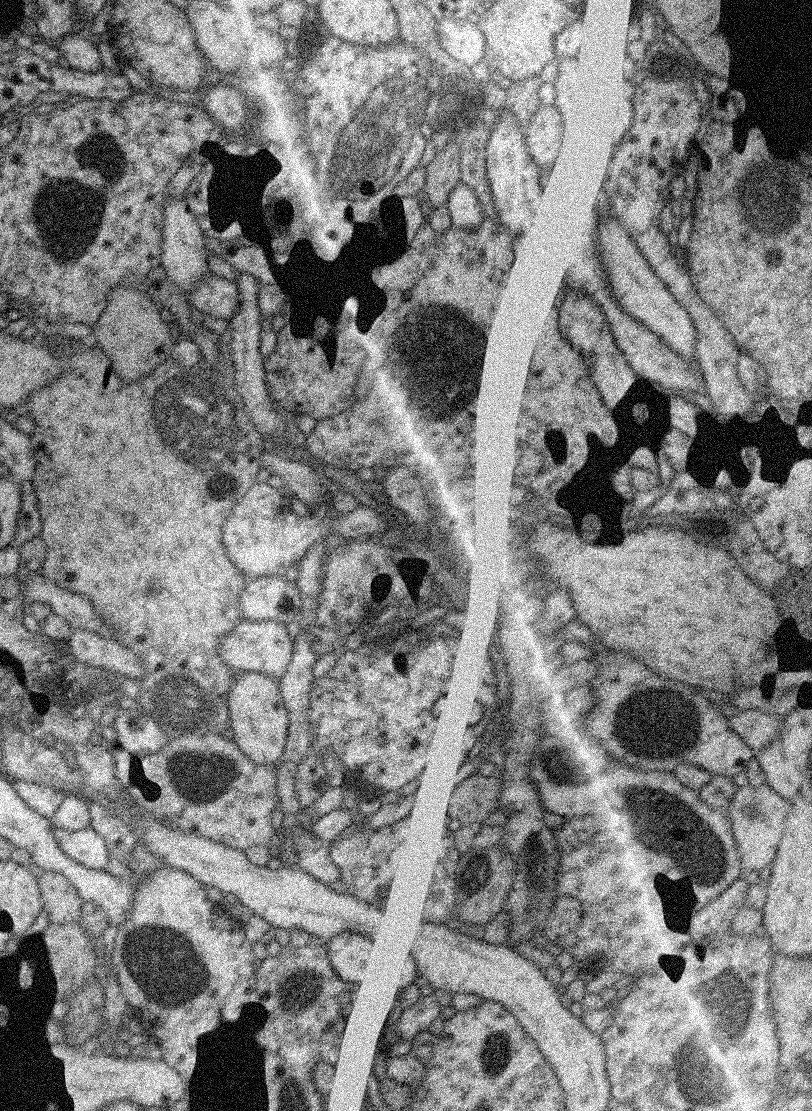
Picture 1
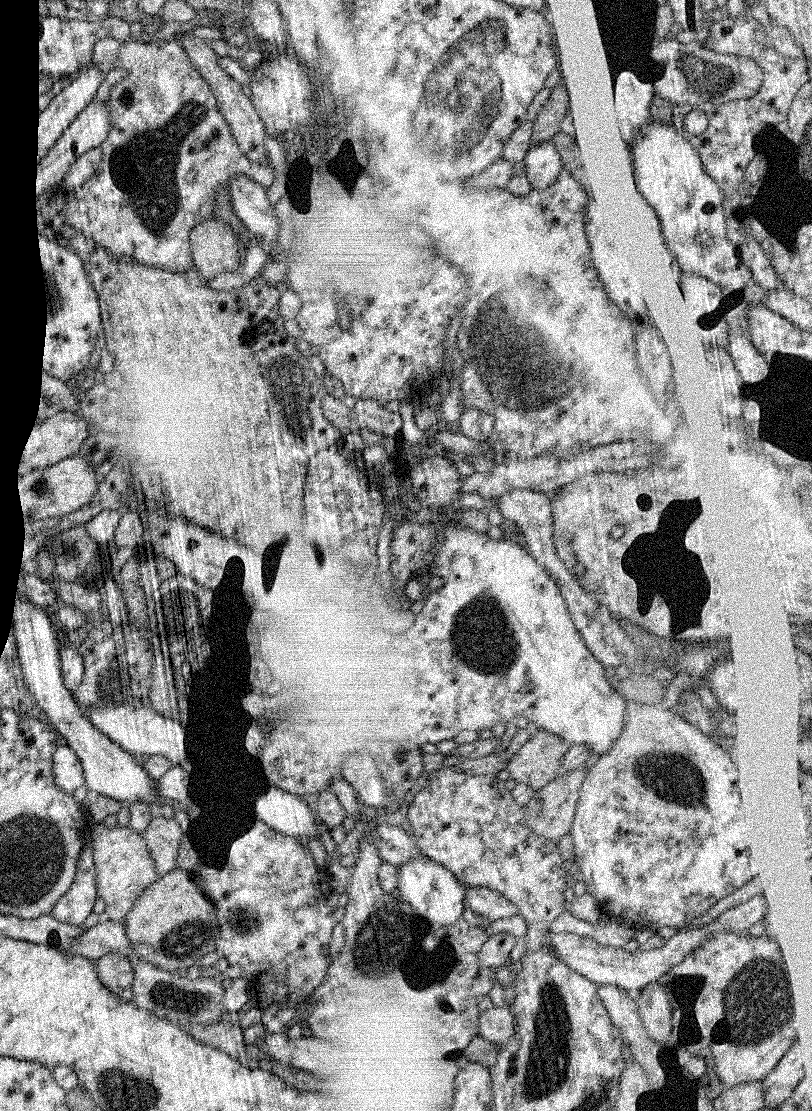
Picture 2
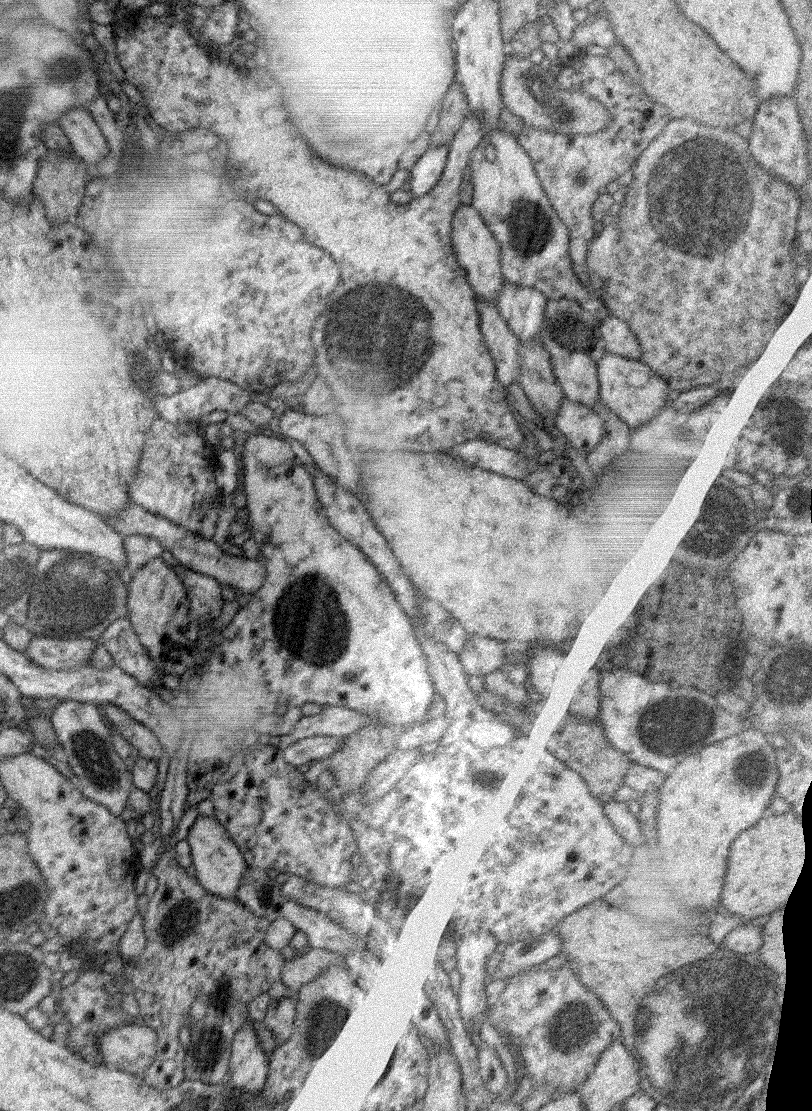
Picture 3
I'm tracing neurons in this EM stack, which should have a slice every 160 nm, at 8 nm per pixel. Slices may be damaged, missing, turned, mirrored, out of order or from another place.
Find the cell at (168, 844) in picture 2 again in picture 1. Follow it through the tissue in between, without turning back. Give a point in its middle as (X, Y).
(62, 902)

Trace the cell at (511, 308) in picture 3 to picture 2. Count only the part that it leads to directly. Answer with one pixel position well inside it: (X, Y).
(700, 301)

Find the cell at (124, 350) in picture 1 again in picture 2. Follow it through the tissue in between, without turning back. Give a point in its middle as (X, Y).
(215, 248)

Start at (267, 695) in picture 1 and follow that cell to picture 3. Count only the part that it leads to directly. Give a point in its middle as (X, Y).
(159, 609)

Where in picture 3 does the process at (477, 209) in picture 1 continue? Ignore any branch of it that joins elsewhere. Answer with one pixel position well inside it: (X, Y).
(426, 174)

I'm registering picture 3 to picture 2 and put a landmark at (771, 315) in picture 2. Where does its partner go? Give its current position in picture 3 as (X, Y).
(609, 352)

